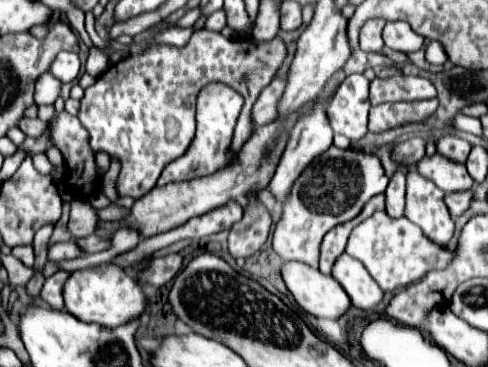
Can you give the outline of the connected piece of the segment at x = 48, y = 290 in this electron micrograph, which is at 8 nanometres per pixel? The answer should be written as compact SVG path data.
M57 271L49 279L45 279L45 285L41 289L41 299L45 303L49 303L49 307L63 309L63 283L67 277L69 277L69 273Z

